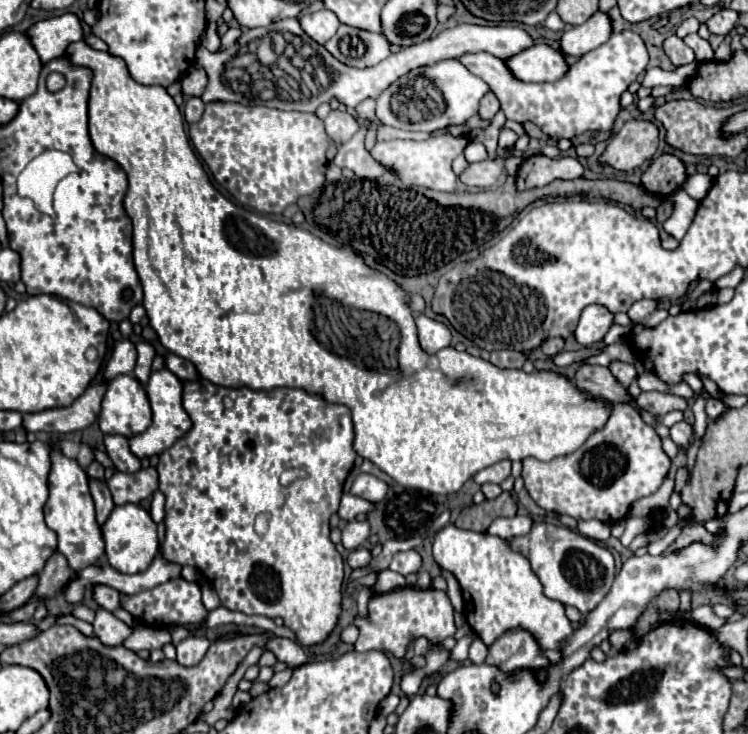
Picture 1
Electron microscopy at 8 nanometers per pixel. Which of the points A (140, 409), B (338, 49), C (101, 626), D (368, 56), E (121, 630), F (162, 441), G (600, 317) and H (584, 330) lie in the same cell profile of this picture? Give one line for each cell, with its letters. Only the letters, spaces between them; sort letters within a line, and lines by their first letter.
A
B D
C E
F
G H

